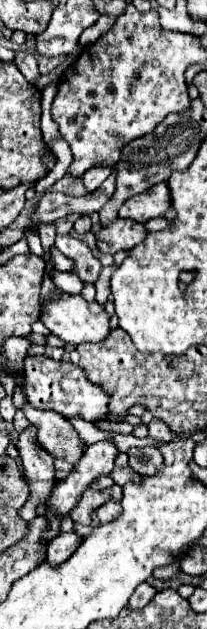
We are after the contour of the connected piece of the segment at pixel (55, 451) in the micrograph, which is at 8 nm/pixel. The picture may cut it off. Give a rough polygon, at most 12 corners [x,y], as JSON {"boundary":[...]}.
{"boundary":[[24,403],[38,441],[52,457],[80,461],[84,441],[56,411]]}

